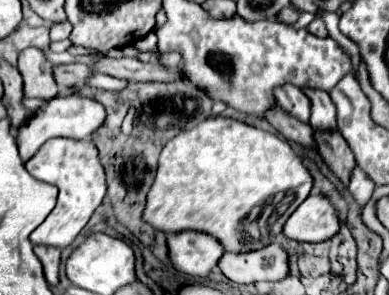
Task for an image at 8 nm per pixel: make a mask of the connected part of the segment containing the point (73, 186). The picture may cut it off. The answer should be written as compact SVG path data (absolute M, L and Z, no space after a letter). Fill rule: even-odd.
M54 137L36 151L36 155L26 163L26 169L34 179L56 185L60 191L58 205L50 211L46 221L30 233L30 241L34 245L50 245L60 249L68 247L84 229L84 225L88 223L88 219L106 195L106 173L100 163L96 145L92 141Z

